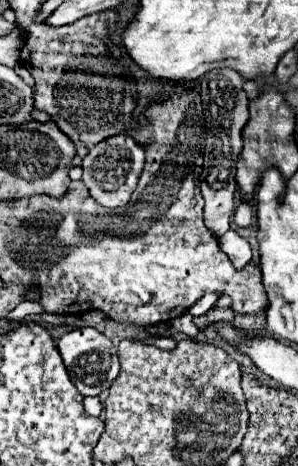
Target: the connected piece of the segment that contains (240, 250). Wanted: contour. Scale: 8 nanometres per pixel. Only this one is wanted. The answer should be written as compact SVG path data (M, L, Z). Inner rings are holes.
M228 230L226 234L220 236L220 248L224 248L224 252L228 254L228 258L232 258L232 264L236 268L242 268L252 260L252 250L248 240L242 238L236 230Z

